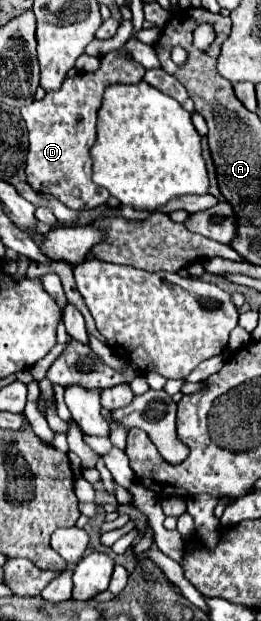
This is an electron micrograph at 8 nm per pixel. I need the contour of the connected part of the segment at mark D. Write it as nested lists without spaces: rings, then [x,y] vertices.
[[[109,52],[101,60],[97,72],[79,72],[67,78],[57,92],[49,92],[43,100],[35,100],[21,108],[21,114],[29,130],[29,154],[27,154],[27,182],[37,192],[49,192],[59,198],[67,208],[87,210],[107,204],[107,190],[89,188],[91,182],[91,154],[89,148],[95,144],[95,120],[101,106],[101,98],[111,84],[135,84],[143,78],[145,68],[127,60],[125,52]]]

